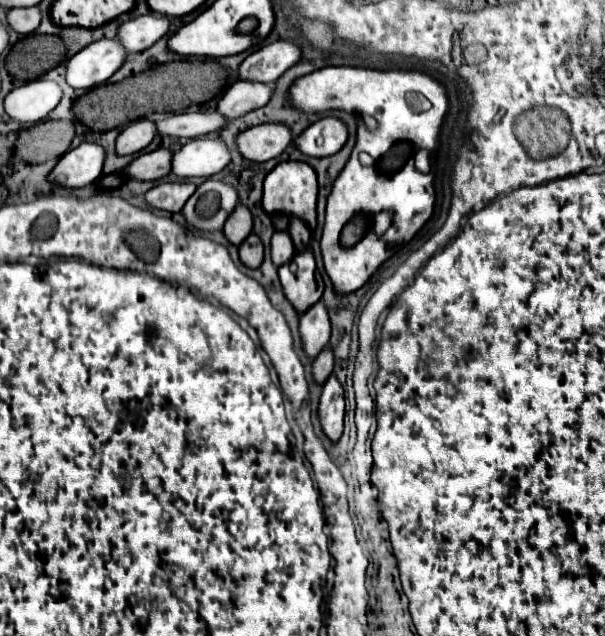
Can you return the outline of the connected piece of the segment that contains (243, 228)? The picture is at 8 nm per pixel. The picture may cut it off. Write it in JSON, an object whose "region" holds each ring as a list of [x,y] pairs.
{"region":[[[238,204],[232,216],[224,224],[224,236],[228,238],[230,244],[240,246],[250,232],[252,232],[252,214],[246,206]]]}

